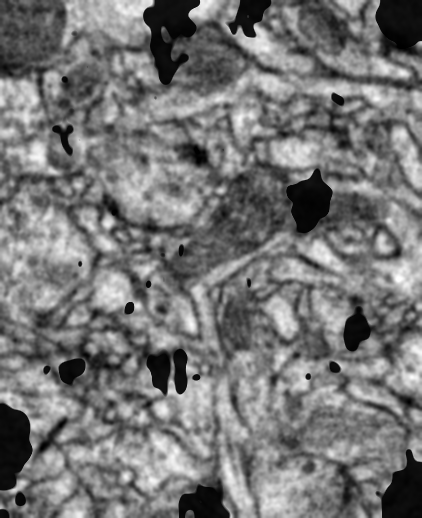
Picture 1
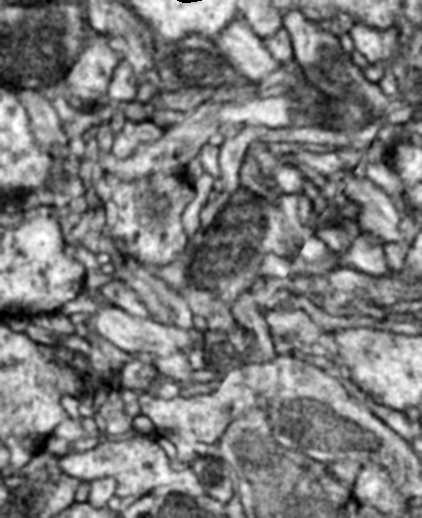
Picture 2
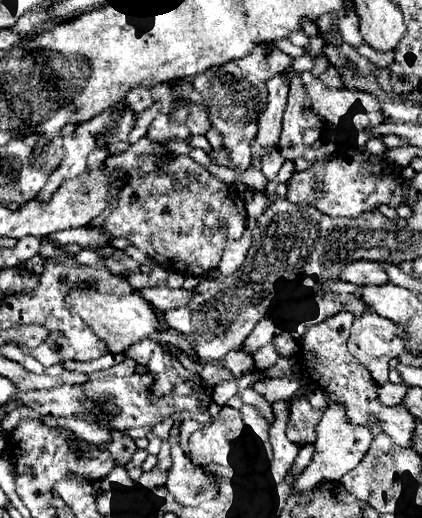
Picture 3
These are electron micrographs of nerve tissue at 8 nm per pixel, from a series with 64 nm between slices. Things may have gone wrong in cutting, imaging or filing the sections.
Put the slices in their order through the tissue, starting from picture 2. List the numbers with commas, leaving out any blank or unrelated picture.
2, 1, 3

